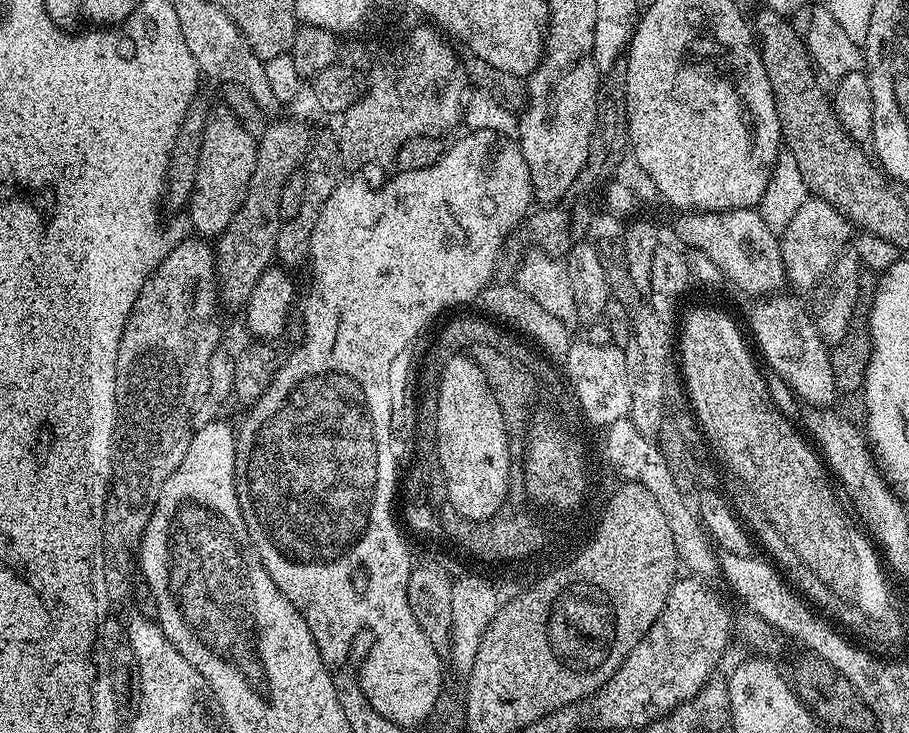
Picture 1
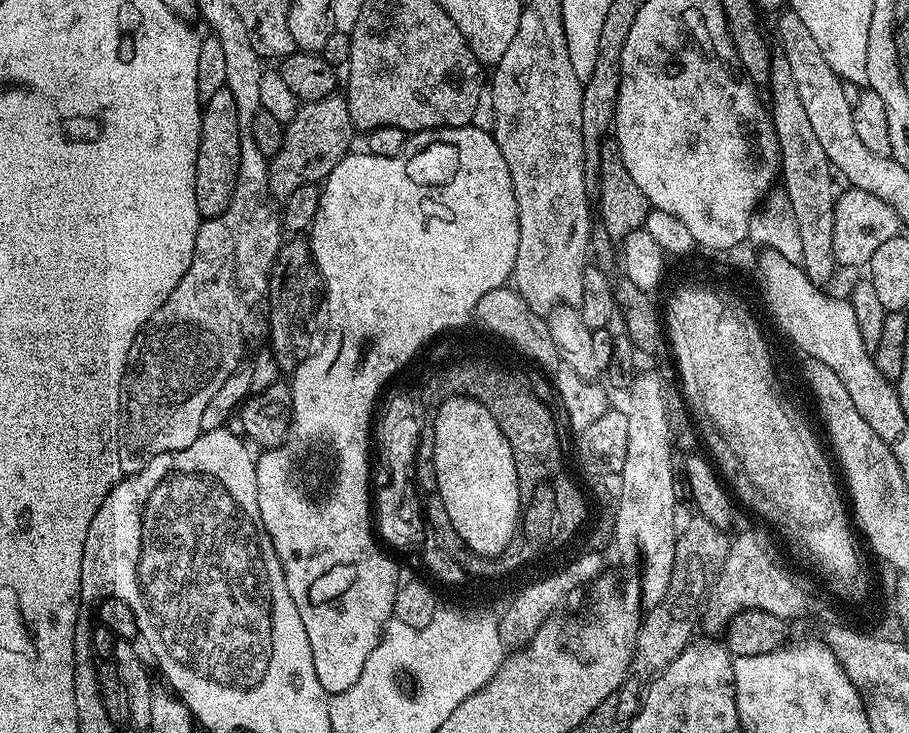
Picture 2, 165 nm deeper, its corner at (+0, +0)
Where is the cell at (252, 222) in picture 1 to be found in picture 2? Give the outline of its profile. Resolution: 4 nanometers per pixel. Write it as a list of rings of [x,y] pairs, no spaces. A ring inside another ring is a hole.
[[[333,94],[321,100],[301,103],[300,109],[284,129],[282,150],[278,150],[278,154],[268,162],[273,200],[283,202],[294,194],[294,190],[298,190],[298,186],[323,181],[330,170],[338,166],[341,158],[349,155],[353,147],[352,135],[354,129],[348,113],[348,101],[343,95]]]

